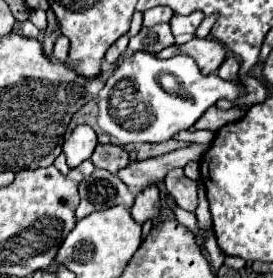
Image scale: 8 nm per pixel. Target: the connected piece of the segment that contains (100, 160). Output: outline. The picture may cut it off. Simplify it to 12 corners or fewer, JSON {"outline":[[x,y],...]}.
{"outline":[[97,145],[95,167],[117,173],[129,163],[125,147]]}

